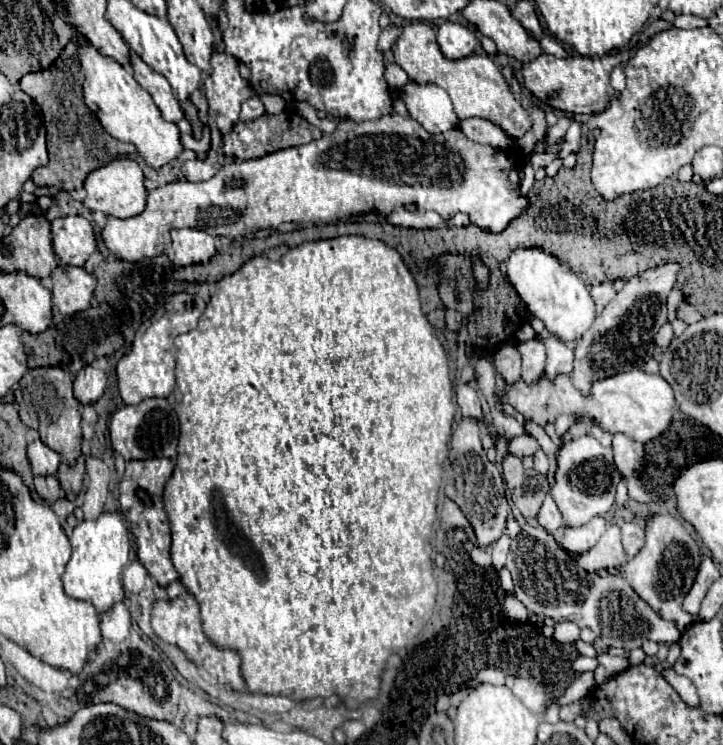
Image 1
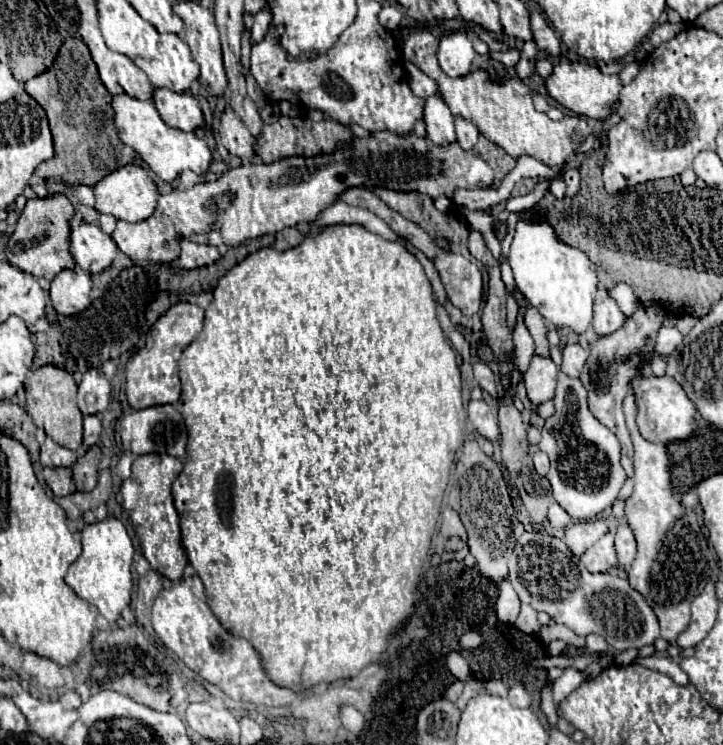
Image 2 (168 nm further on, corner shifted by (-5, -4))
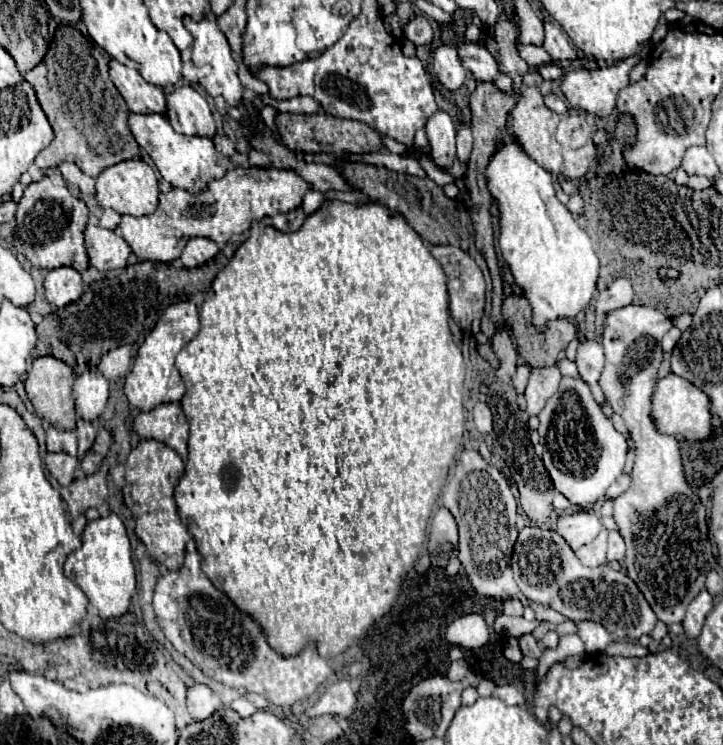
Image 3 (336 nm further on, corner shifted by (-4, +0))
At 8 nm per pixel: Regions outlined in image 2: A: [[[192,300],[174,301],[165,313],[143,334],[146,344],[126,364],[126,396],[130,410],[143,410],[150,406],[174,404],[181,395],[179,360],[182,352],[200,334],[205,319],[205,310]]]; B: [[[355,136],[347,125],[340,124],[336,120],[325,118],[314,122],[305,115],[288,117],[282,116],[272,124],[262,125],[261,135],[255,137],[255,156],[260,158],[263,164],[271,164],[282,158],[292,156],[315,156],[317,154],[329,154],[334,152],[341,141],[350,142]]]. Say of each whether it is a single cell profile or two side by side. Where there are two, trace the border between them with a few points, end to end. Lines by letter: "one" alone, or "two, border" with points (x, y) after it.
A: one
B: one

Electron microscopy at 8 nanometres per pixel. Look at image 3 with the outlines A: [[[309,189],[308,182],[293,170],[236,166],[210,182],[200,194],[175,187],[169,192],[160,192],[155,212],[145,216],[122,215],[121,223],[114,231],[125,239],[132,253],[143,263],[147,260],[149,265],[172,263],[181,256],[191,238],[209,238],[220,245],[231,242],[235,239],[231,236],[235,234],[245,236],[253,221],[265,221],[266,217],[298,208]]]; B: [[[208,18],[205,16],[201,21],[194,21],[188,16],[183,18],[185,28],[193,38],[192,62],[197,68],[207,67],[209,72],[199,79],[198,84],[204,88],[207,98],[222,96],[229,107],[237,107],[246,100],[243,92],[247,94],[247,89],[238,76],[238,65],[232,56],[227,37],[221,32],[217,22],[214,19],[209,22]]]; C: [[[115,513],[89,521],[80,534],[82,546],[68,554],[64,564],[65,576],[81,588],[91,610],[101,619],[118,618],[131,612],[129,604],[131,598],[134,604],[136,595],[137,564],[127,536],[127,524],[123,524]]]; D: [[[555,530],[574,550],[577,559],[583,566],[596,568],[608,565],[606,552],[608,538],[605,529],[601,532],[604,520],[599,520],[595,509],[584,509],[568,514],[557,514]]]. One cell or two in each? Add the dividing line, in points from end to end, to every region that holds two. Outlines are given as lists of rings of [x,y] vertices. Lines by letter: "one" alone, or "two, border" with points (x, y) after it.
A: one
B: one
C: one
D: two, border (601, 532), (591, 541), (581, 545), (574, 551)

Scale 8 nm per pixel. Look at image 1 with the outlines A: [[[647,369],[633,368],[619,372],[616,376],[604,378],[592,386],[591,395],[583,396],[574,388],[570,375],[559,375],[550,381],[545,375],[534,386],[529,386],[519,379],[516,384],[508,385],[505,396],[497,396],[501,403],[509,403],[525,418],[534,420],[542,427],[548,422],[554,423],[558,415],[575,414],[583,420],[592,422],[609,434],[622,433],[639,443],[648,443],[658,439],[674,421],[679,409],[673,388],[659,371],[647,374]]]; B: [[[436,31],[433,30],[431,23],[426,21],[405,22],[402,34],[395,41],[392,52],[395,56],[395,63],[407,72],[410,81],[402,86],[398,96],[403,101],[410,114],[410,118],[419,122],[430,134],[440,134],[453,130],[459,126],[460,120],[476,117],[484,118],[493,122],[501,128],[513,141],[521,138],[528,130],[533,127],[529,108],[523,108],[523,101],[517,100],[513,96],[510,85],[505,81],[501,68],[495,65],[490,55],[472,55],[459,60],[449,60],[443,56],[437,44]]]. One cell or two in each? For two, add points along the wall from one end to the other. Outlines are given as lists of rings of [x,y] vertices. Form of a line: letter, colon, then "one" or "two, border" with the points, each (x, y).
A: one
B: two, border (410, 81), (439, 85), (448, 95), (454, 113), (459, 120)

